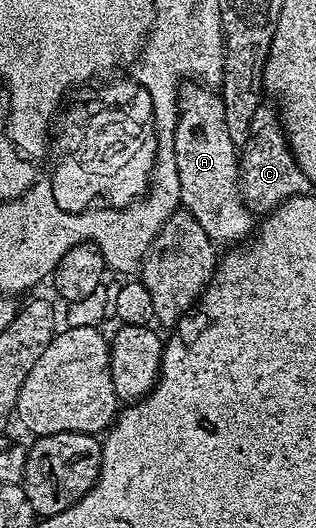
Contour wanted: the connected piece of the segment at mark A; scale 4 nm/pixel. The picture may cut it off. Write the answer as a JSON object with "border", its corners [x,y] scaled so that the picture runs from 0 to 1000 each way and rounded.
{"border":[[[573,163],[570,184],[557,191],[551,297],[563,313],[579,398],[617,411],[627,426],[639,426],[687,464],[747,464],[782,455],[804,438],[804,407],[759,375],[753,273],[728,267],[709,195],[668,163]]]}

